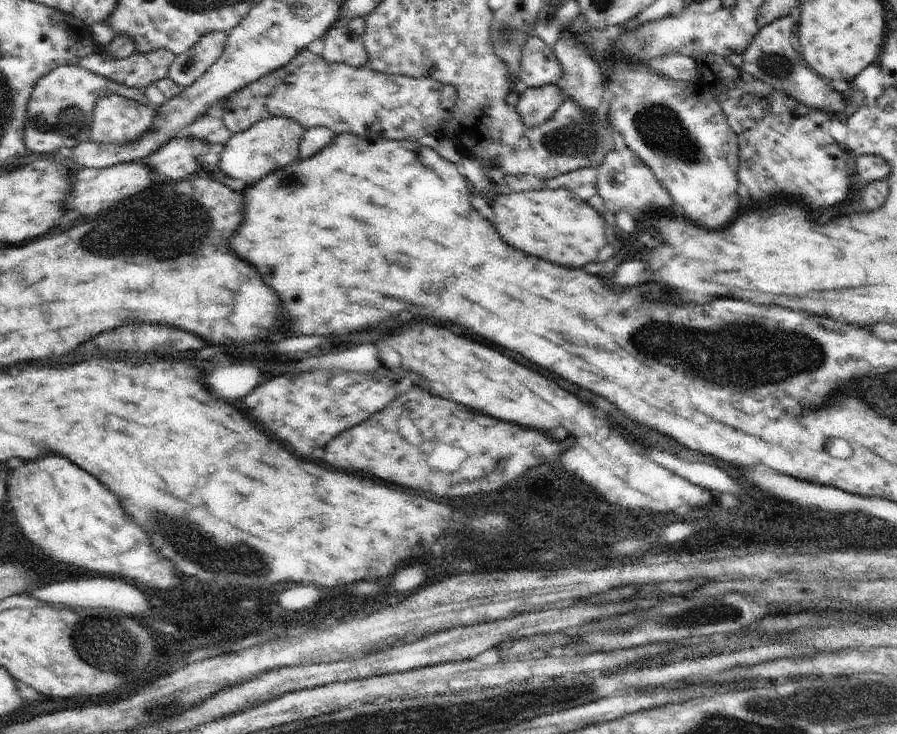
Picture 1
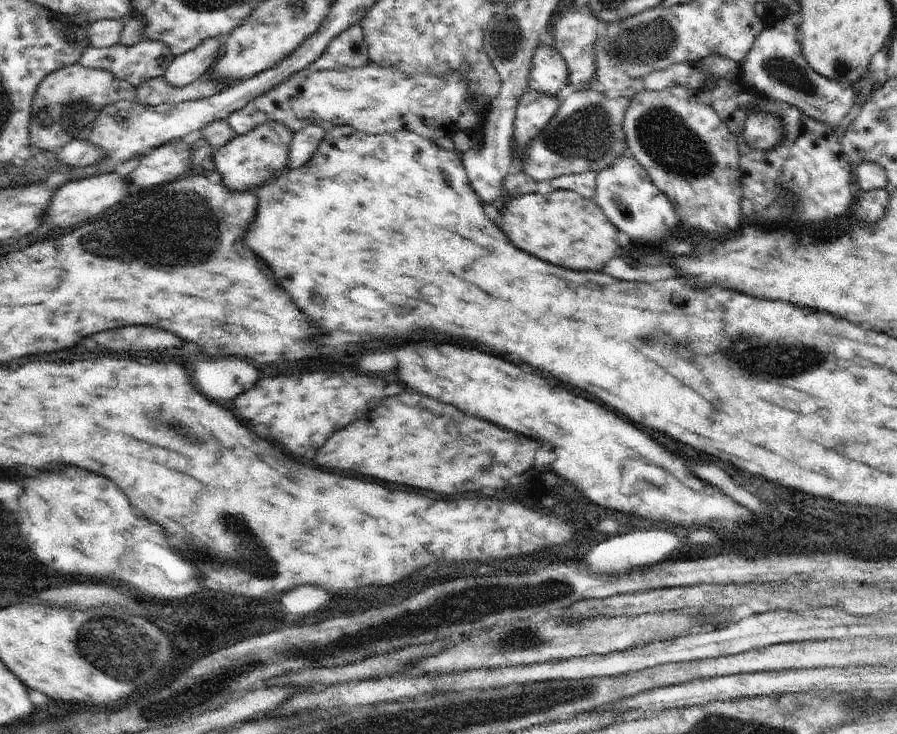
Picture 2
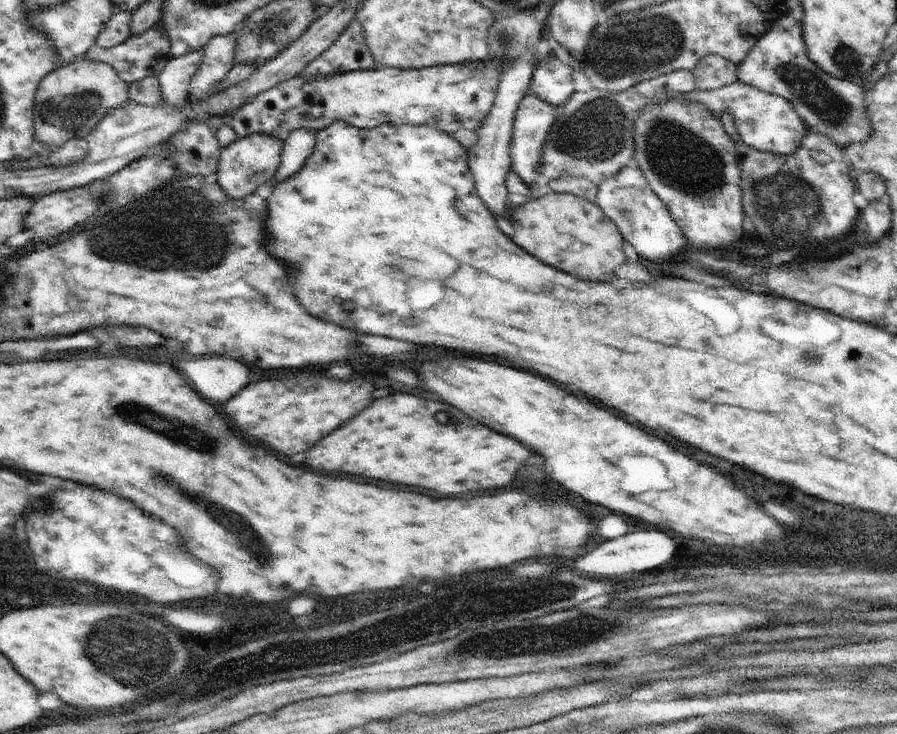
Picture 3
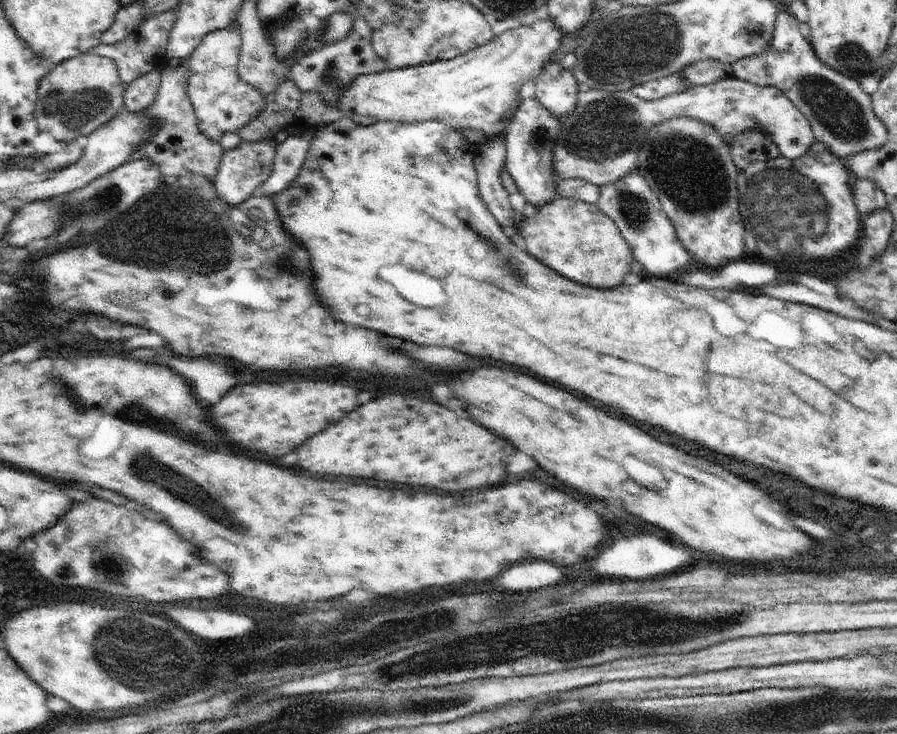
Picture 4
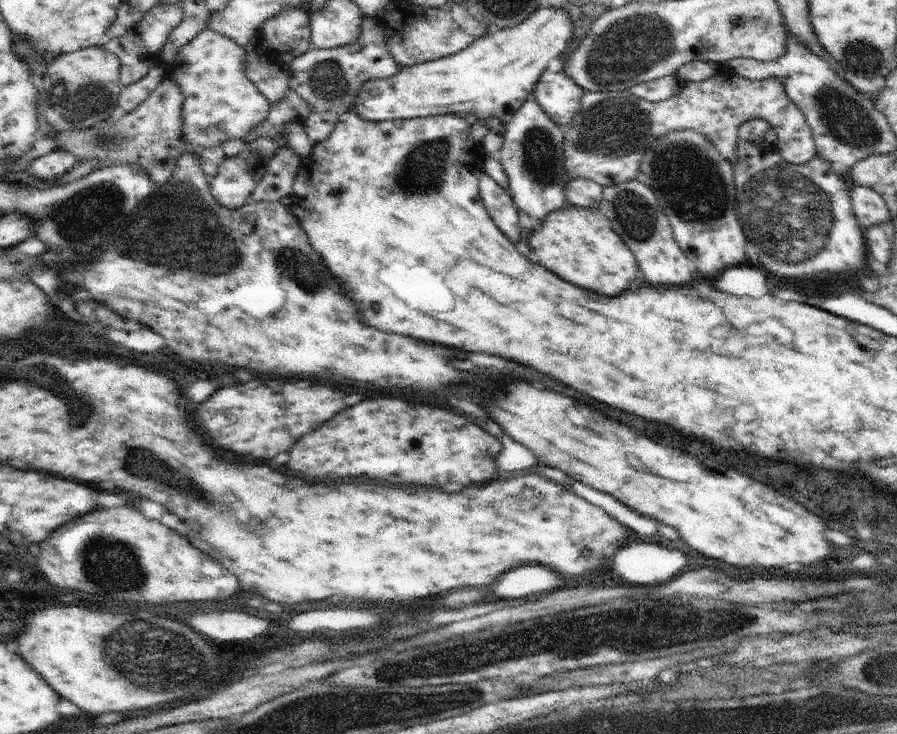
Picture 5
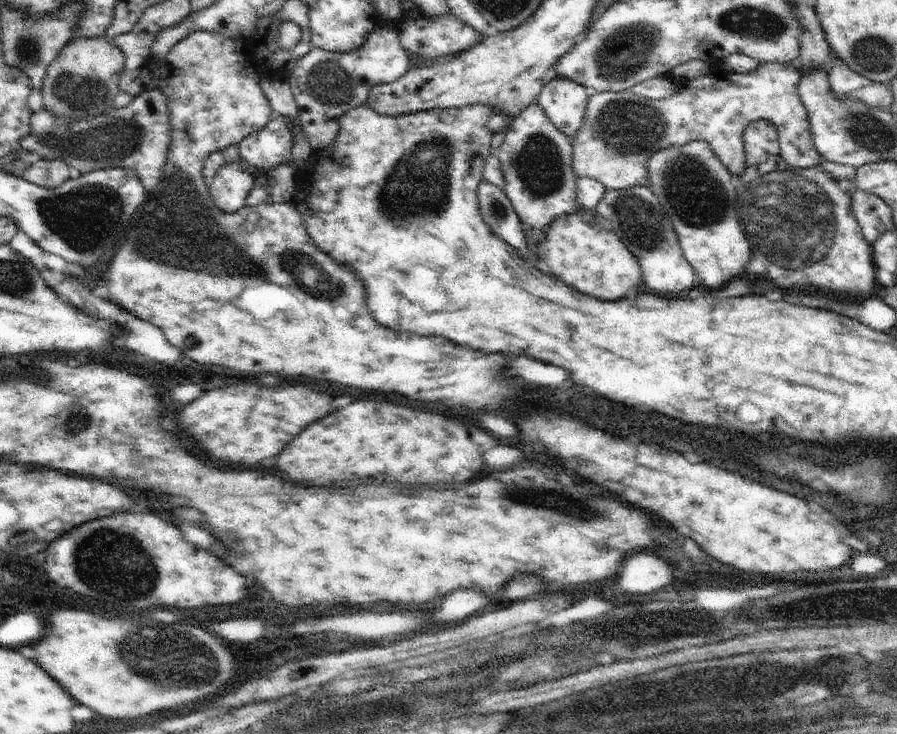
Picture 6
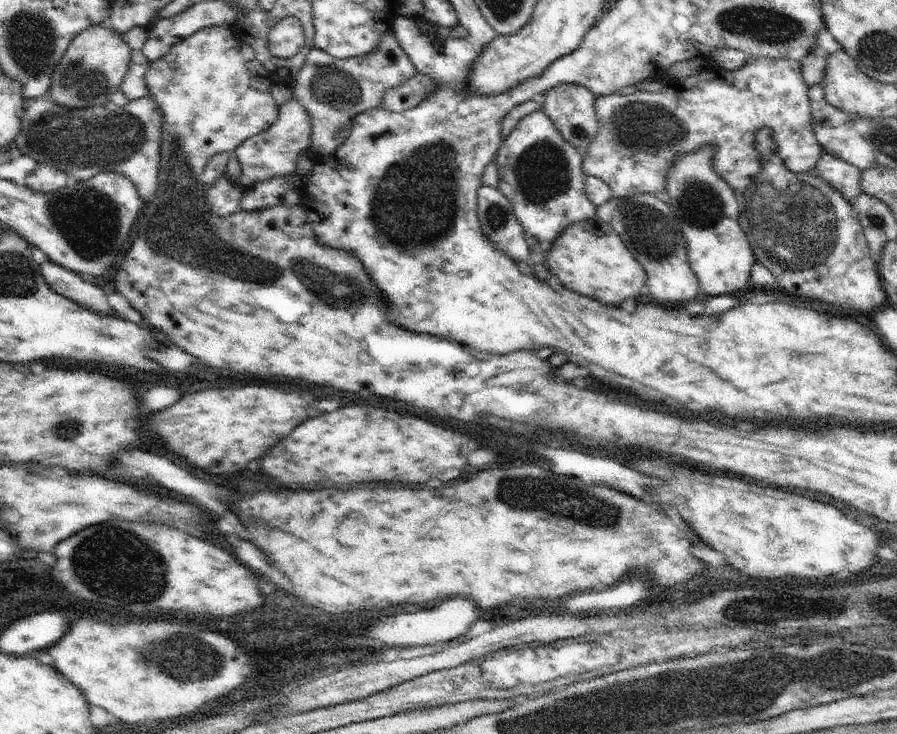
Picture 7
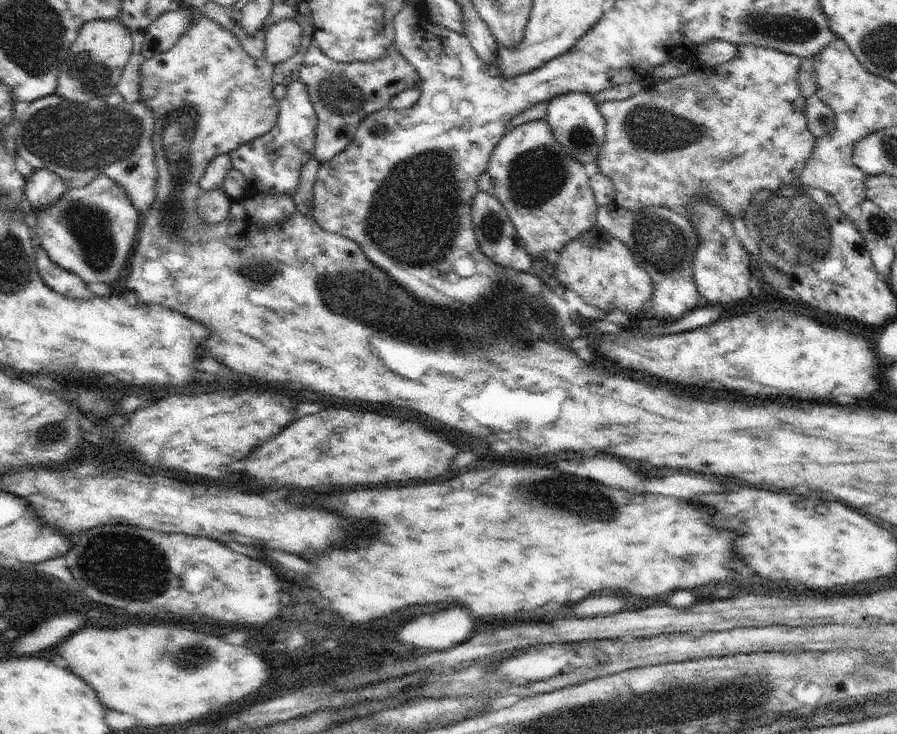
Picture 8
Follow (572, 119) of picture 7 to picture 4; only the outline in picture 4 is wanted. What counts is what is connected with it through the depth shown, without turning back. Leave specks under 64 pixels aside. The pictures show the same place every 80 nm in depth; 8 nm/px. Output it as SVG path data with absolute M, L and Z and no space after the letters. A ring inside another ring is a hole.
M552 61L545 64L533 81L535 97L558 120L576 106L577 94L582 90L572 71Z

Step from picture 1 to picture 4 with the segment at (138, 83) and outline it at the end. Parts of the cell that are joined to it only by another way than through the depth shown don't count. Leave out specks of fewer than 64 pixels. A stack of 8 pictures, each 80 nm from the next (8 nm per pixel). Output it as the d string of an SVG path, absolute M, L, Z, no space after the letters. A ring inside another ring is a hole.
M174 10L166 11L157 17L142 22L142 24L123 41L113 45L105 45L100 42L94 48L91 48L89 52L114 60L117 64L119 79L124 86L128 86L133 80L144 76L150 71L161 71L168 62L167 46L169 34L176 20L173 12Z

